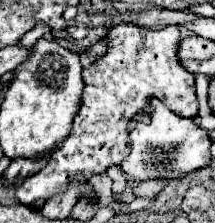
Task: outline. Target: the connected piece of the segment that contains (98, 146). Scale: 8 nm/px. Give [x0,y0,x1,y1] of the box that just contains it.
[16,24,198,206]

